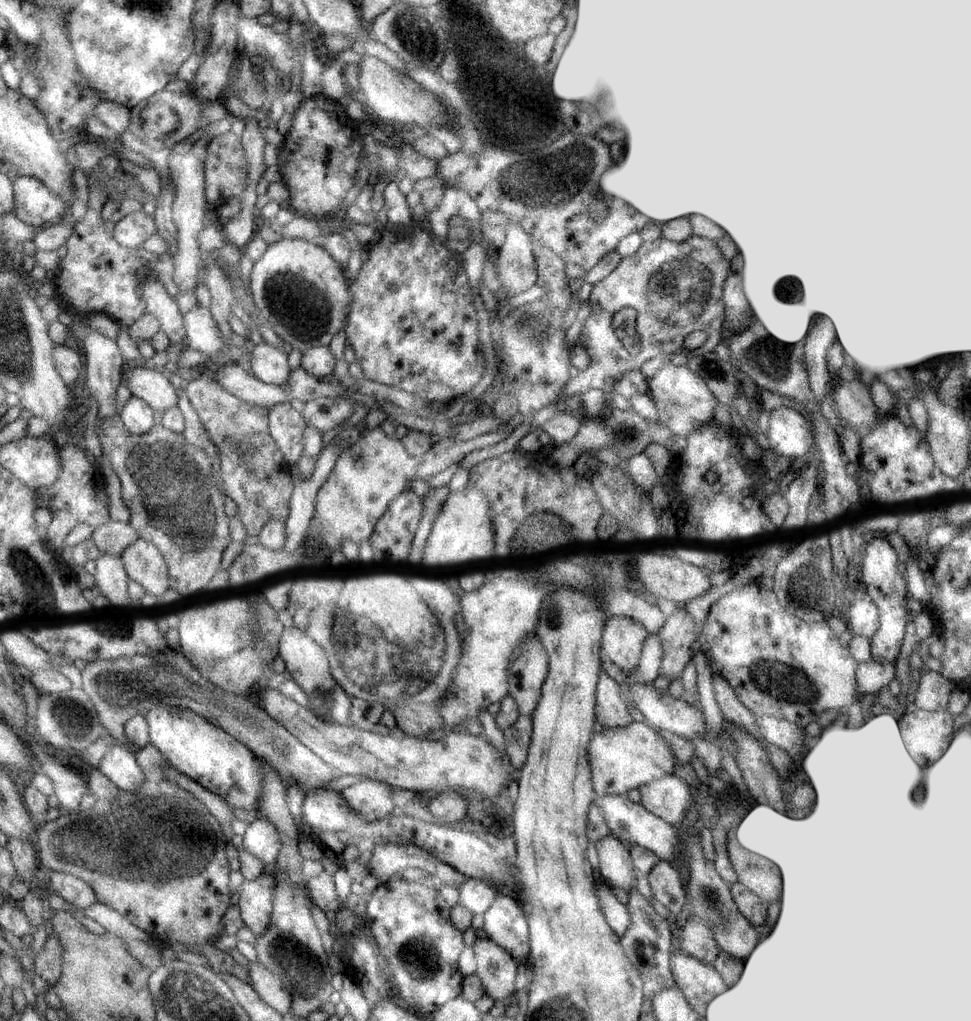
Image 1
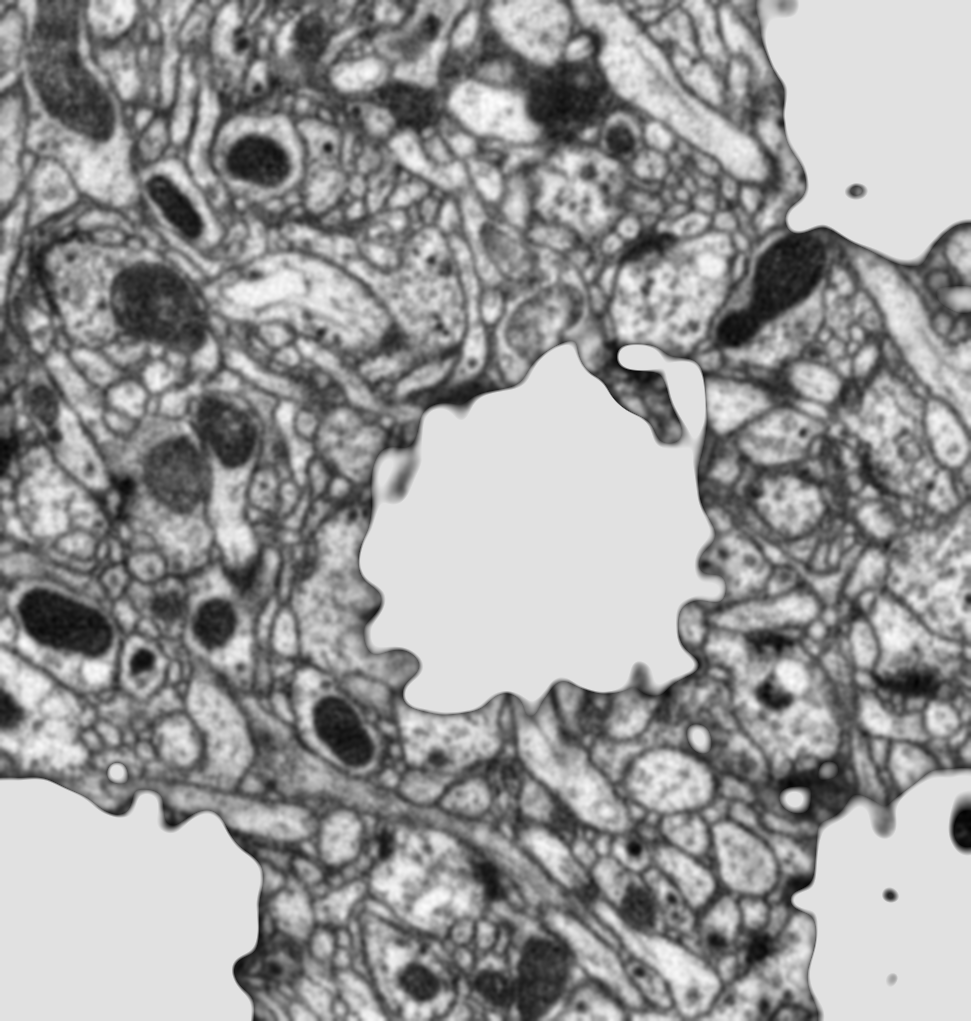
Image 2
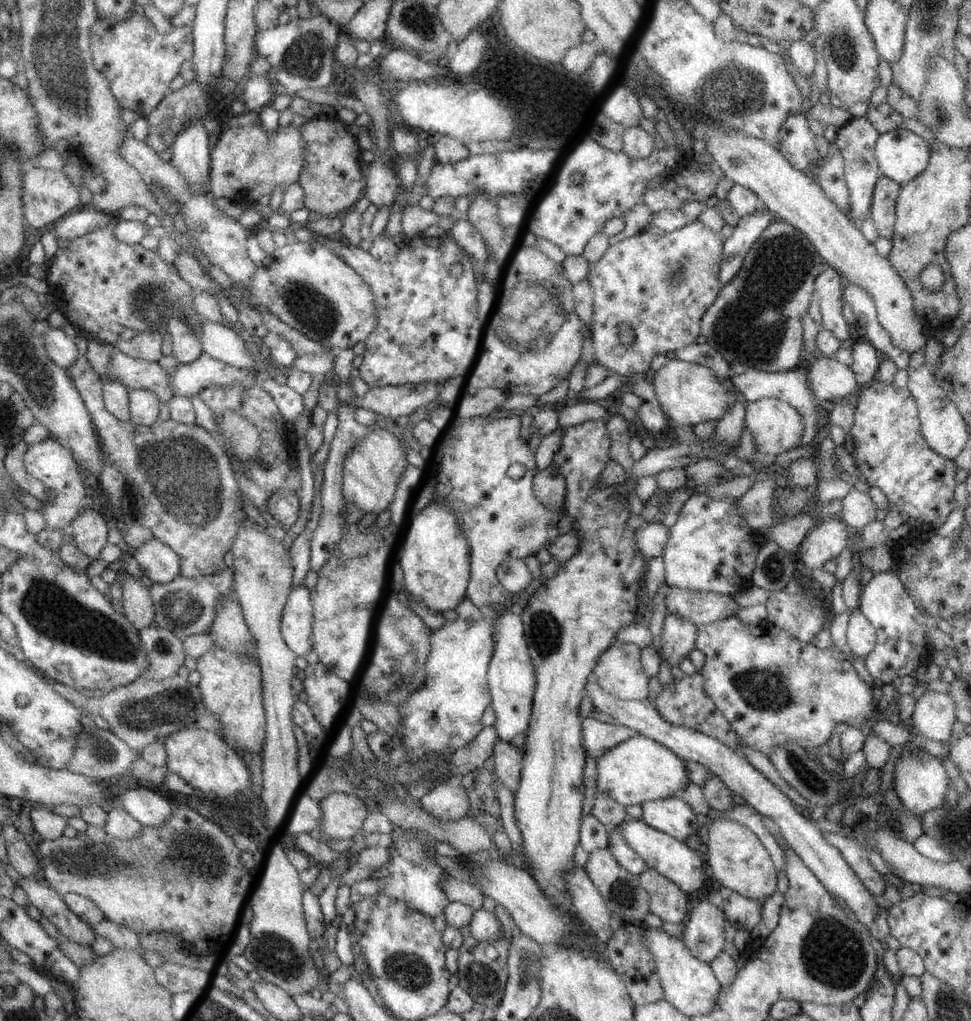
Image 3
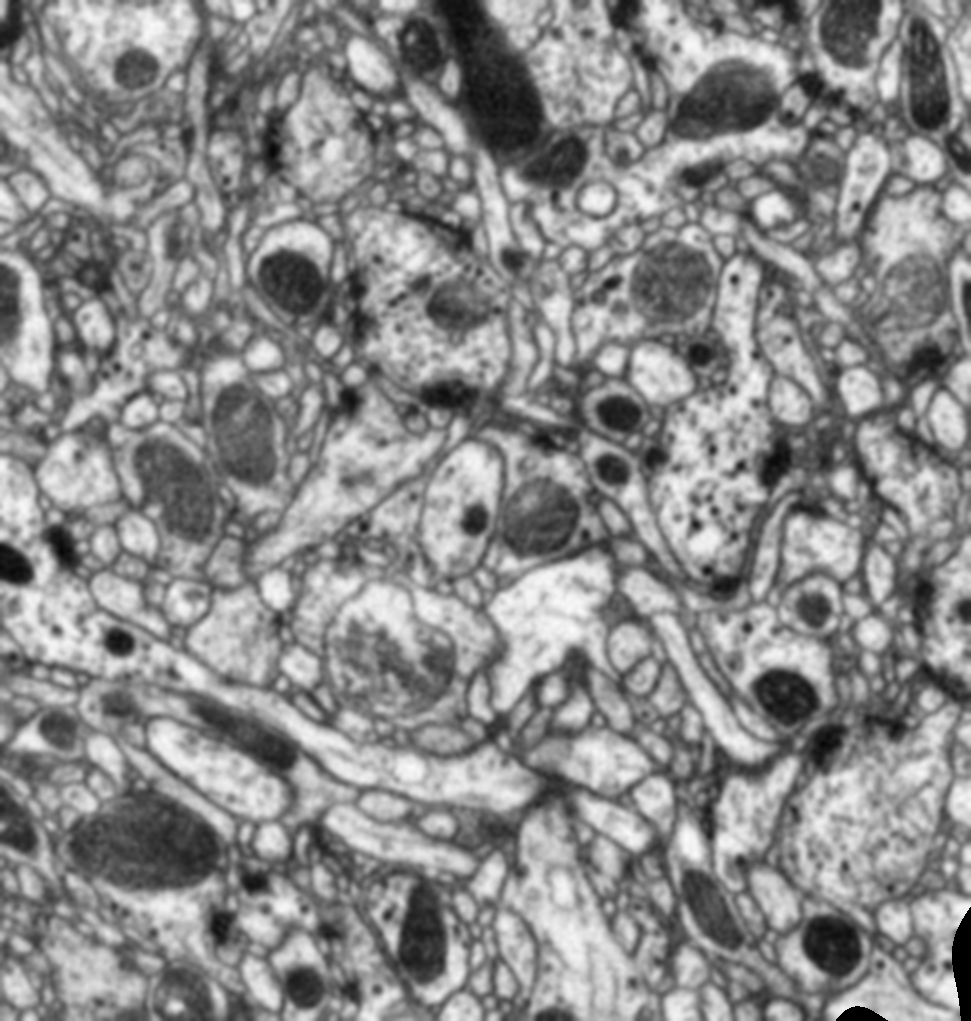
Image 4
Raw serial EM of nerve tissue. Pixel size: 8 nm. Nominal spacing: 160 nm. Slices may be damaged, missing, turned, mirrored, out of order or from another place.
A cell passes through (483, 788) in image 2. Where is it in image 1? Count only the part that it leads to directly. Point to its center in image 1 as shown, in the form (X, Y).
(449, 807)

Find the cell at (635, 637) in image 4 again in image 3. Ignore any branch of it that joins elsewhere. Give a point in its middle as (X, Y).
(619, 671)

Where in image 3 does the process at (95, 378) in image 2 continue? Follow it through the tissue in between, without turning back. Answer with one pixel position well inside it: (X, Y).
(111, 363)

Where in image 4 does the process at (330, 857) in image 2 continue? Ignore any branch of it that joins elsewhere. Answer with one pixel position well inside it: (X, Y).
(381, 806)

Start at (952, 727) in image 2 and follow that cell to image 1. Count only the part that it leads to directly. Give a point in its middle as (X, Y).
(932, 694)

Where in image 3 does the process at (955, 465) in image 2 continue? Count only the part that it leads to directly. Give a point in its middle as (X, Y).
(942, 425)

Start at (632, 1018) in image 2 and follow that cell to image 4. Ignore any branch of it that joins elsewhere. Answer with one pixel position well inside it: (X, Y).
(682, 1011)

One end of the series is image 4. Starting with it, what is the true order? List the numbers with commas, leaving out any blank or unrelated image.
4, 1, 3, 2

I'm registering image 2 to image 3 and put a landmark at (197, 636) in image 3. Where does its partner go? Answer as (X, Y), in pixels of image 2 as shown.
(184, 630)

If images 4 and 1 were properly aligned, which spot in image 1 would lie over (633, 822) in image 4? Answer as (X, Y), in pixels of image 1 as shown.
(631, 810)

